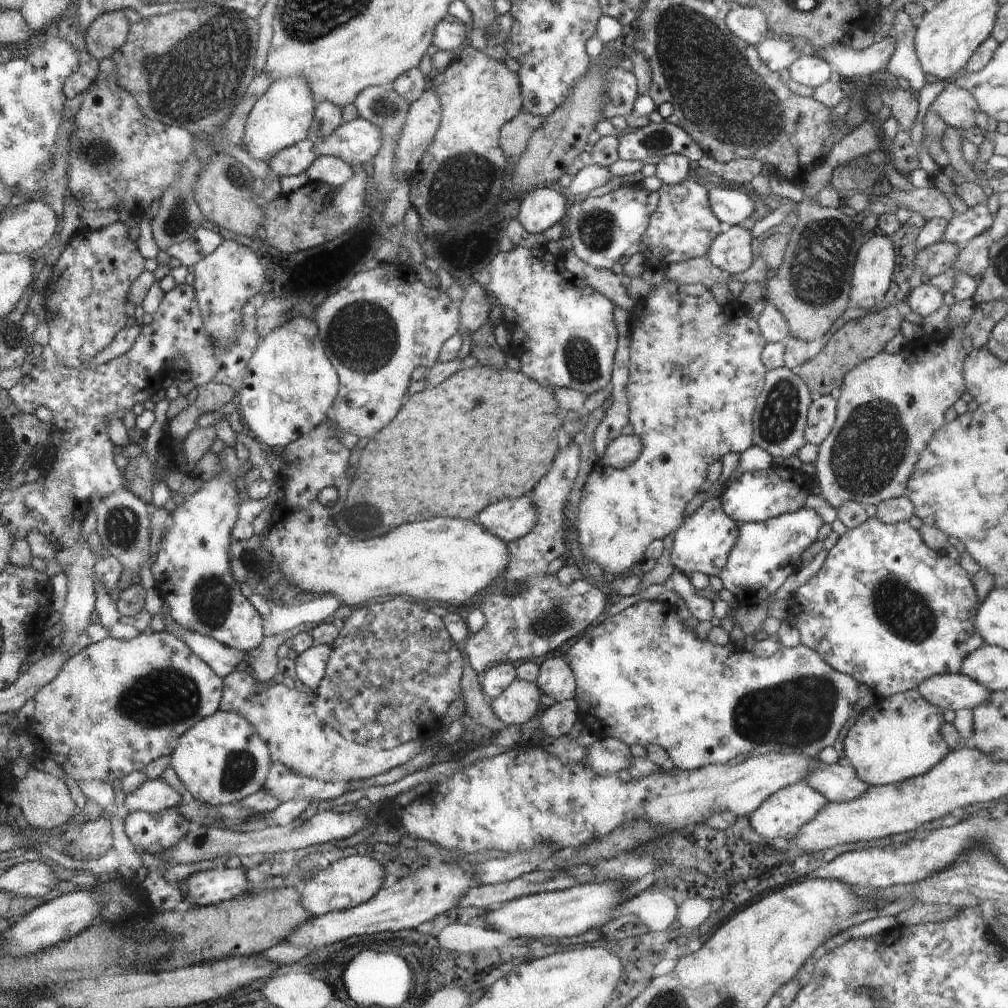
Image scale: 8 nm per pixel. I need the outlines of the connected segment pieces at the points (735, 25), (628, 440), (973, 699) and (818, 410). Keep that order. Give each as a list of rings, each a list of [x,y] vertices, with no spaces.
[[[738,4],[731,7],[726,23],[740,40],[755,47],[766,39],[770,27],[763,9]]]
[[[620,435],[609,442],[598,464],[613,469],[628,468],[630,463],[634,463],[639,458],[642,450],[643,443],[638,435]]]
[[[960,672],[932,675],[918,687],[920,694],[943,711],[970,709],[987,701],[990,691]]]
[[[831,395],[812,399],[808,412],[807,423],[803,432],[805,442],[819,444],[831,433],[835,423],[837,400]]]

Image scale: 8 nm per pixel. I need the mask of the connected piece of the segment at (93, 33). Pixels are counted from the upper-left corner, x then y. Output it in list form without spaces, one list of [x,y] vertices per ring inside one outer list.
[[[122,11],[101,14],[85,32],[87,51],[97,60],[112,56],[129,37],[129,25]]]

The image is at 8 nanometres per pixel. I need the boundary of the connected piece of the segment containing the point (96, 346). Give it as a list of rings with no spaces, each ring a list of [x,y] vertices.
[[[121,219],[97,231],[83,228],[65,245],[43,292],[49,326],[47,348],[54,352],[56,364],[78,369],[86,366],[126,326],[128,288],[146,268],[136,243],[128,238]]]

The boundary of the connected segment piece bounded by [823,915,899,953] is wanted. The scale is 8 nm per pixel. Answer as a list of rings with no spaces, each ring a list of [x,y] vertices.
[[[886,916],[876,917],[862,922],[861,924],[853,925],[843,931],[838,931],[836,935],[830,937],[823,945],[826,953],[831,953],[835,948],[846,944],[848,941],[867,939],[886,934],[891,928],[898,926],[897,917]]]

